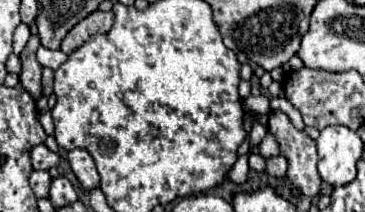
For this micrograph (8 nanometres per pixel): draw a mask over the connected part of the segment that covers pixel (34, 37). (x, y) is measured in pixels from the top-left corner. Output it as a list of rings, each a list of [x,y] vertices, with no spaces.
[[[33,27],[31,29],[31,39],[29,39],[29,43],[25,45],[25,49],[21,53],[23,69],[21,69],[21,75],[19,75],[21,77],[21,85],[25,87],[25,91],[33,99],[37,99],[41,95],[41,71],[43,71],[43,67],[35,59],[35,53],[37,53],[39,45],[41,45],[41,41],[39,41],[39,35],[37,35],[37,31]]]

